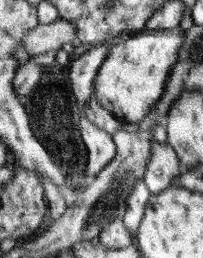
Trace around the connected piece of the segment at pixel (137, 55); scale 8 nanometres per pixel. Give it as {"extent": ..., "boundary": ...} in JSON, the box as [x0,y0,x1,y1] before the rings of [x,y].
{"extent":[94,25,187,124],"boundary":[[[179,25],[171,30],[144,29],[112,46],[95,80],[94,94],[100,106],[123,124],[139,123],[149,117],[166,94],[165,88],[180,60],[186,39],[187,32]]]}

